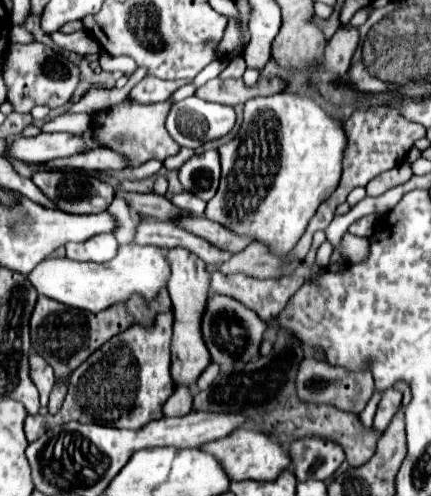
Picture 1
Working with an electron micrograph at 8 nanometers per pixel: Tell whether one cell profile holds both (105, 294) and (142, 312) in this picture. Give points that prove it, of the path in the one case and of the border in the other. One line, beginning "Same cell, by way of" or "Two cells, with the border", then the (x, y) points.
Two cells, with the border (98, 313), (113, 306), (127, 304), (131, 298), (139, 297), (143, 302), (153, 302), (156, 298)

